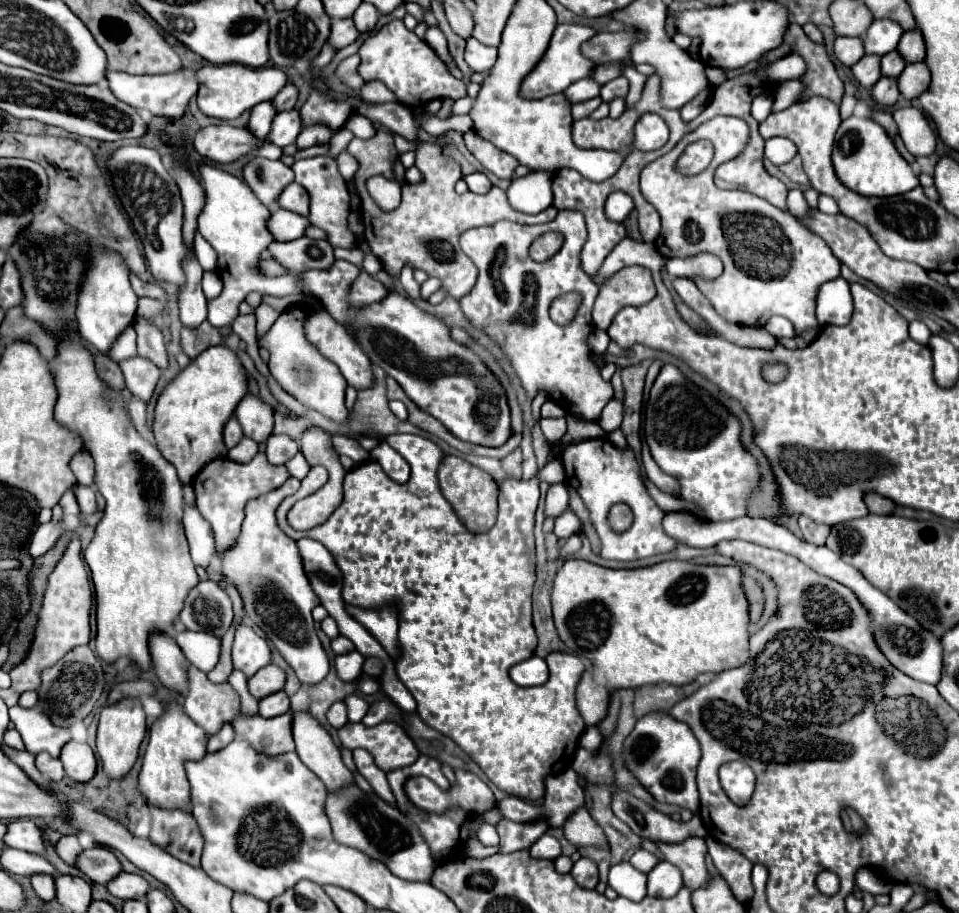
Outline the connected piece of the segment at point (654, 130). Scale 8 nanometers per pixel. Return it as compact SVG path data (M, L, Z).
M642 114L634 127L633 147L640 151L652 151L662 148L668 141L669 129L657 114Z

